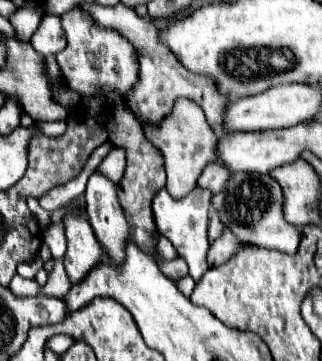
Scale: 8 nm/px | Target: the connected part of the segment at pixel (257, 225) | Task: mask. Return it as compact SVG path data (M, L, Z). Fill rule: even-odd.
M234 172L226 182L224 190L214 196L214 208L220 222L230 228L230 232L246 244L260 248L280 250L294 254L300 244L300 230L288 224L282 216L282 188L270 174L252 174L252 172Z

